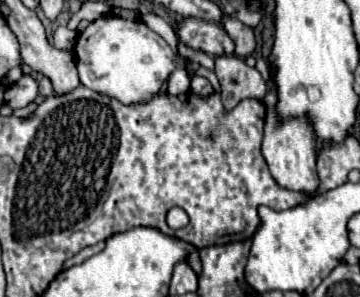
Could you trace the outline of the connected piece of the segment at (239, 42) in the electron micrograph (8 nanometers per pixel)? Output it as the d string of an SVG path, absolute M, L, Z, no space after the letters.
M224 16L222 24L224 24L224 30L228 32L228 36L236 44L236 54L242 56L242 58L244 56L250 56L254 52L254 48L256 48L256 40L254 40L252 28L244 26L240 20L230 18L230 16Z

